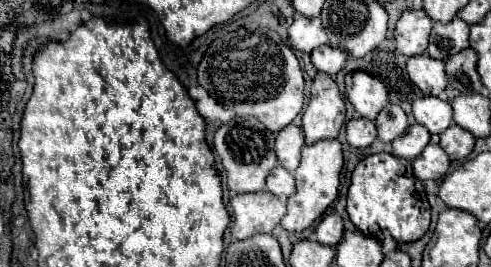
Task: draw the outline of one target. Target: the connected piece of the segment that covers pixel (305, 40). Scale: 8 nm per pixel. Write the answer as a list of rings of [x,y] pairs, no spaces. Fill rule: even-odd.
[[[295,17],[293,25],[289,27],[289,43],[301,53],[311,53],[315,47],[327,43],[327,33],[321,19]]]

